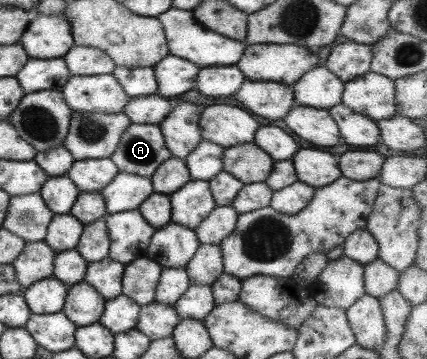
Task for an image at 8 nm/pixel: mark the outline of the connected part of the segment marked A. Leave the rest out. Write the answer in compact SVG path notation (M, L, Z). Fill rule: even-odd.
M130 123L109 159L119 172L150 178L156 167L170 157L159 125Z

